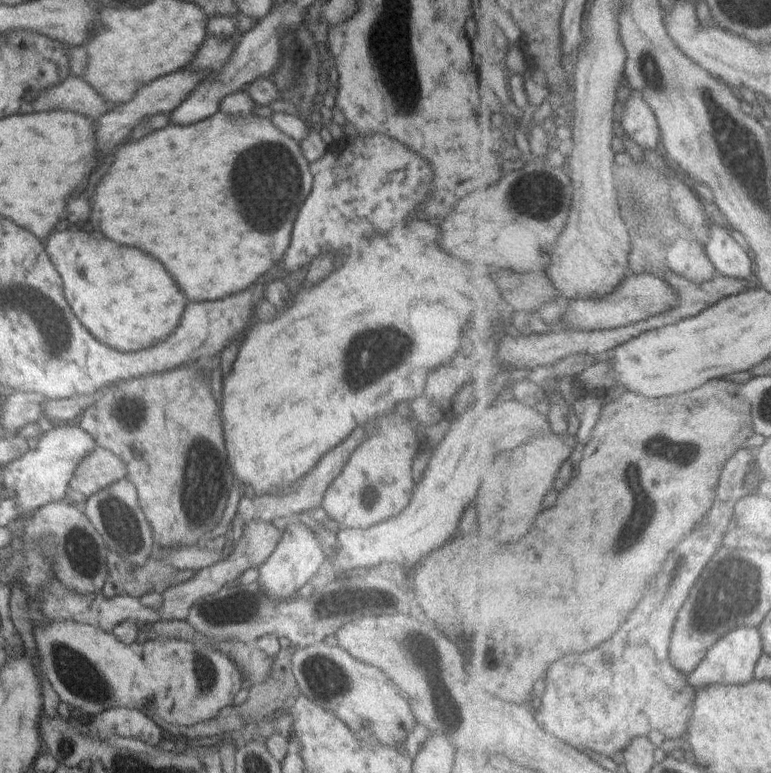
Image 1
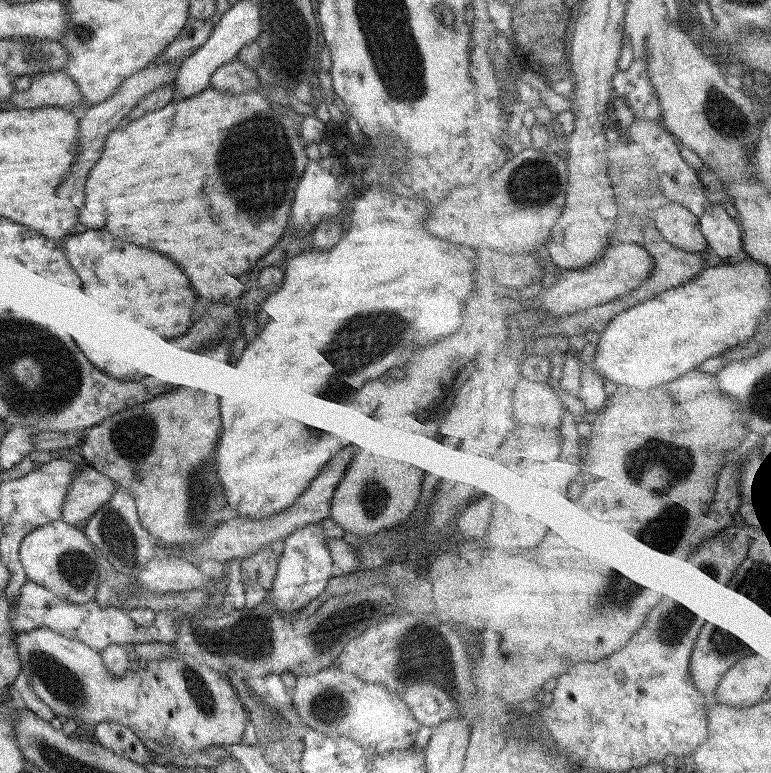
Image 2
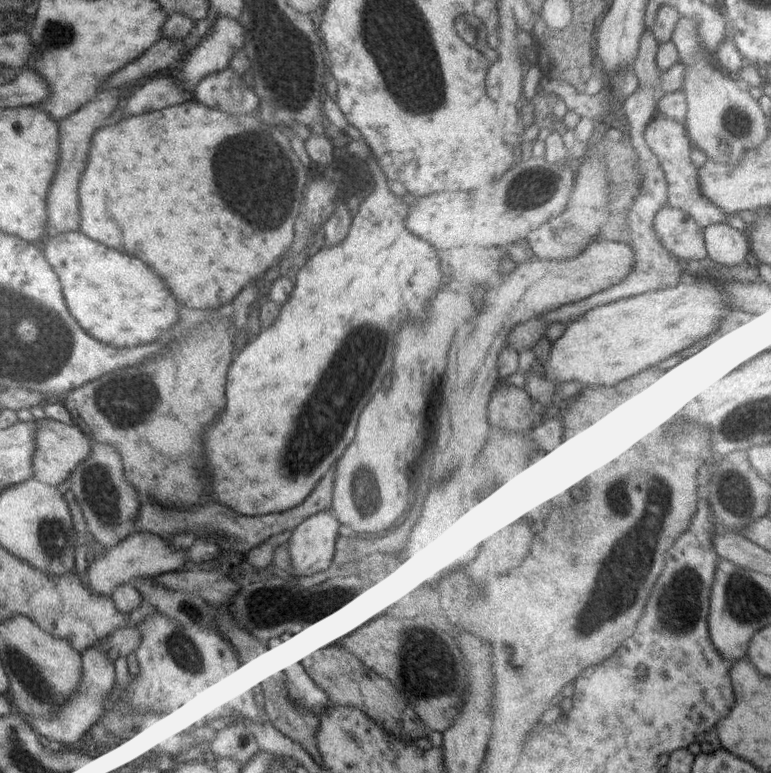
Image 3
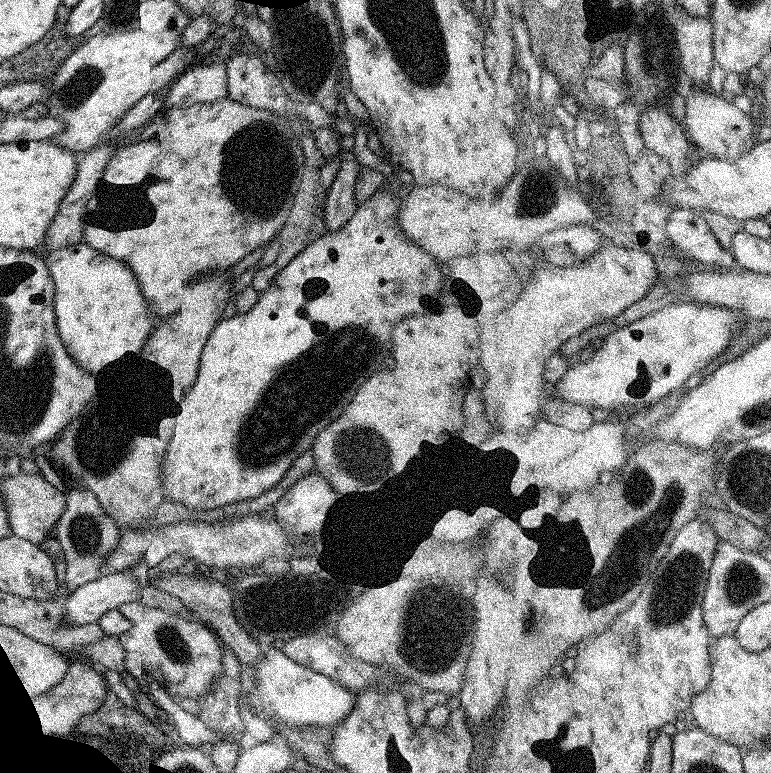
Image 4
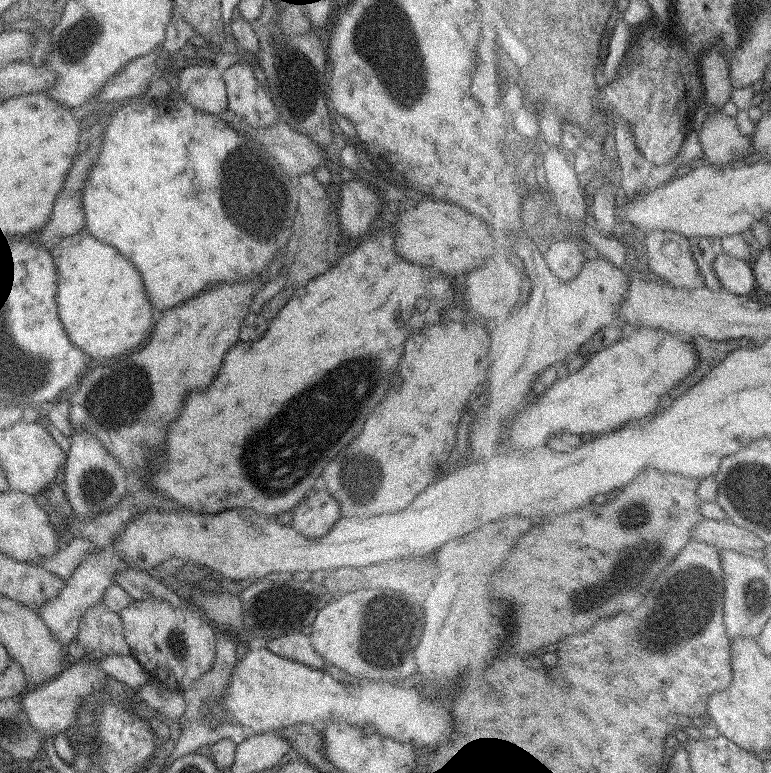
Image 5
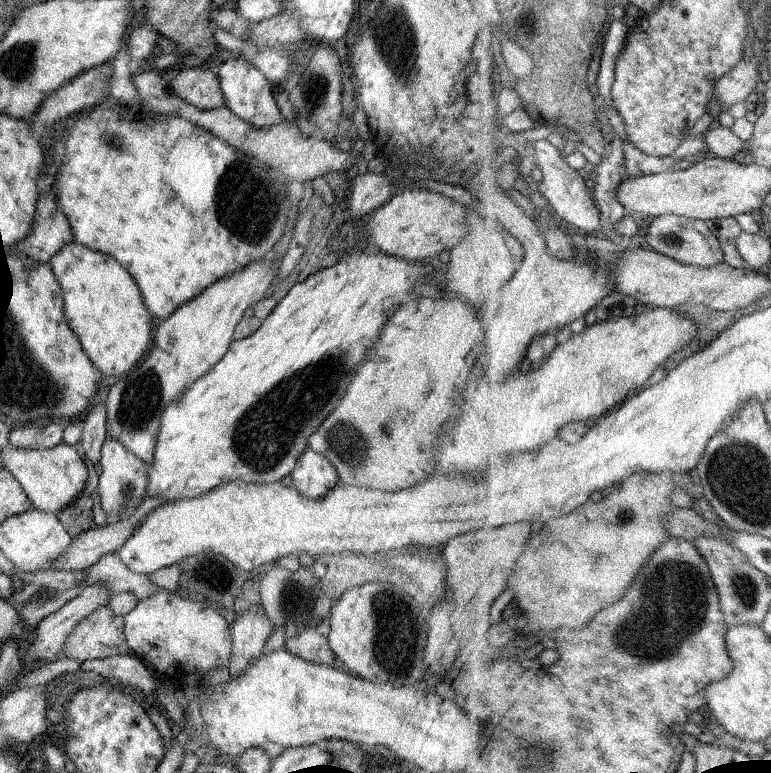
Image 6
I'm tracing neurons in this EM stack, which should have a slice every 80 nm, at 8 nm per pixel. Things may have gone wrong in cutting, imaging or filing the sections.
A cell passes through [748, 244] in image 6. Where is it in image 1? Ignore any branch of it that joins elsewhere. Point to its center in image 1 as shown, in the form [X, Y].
[728, 255]

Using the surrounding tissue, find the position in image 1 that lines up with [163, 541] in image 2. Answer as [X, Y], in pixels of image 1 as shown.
[165, 521]

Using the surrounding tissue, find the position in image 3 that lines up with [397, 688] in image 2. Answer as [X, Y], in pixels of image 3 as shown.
[408, 686]

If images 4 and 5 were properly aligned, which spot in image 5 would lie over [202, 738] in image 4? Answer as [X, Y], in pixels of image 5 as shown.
[199, 742]

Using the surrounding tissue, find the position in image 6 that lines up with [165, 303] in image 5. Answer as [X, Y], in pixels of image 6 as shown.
[170, 312]

